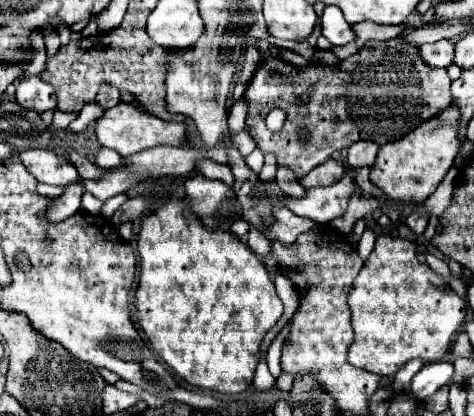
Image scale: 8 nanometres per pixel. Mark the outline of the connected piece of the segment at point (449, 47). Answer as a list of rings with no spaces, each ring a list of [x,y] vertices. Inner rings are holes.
[[[448,39],[420,45],[422,59],[432,67],[448,67],[454,57],[454,43]]]

